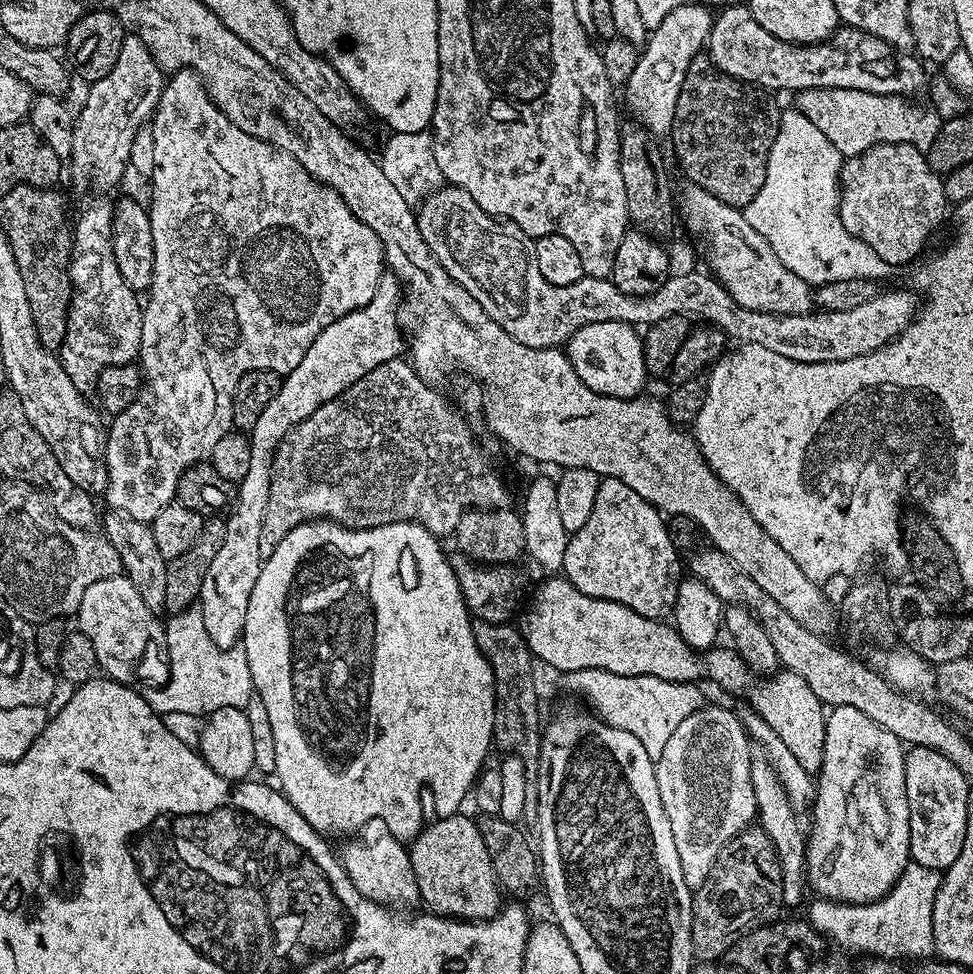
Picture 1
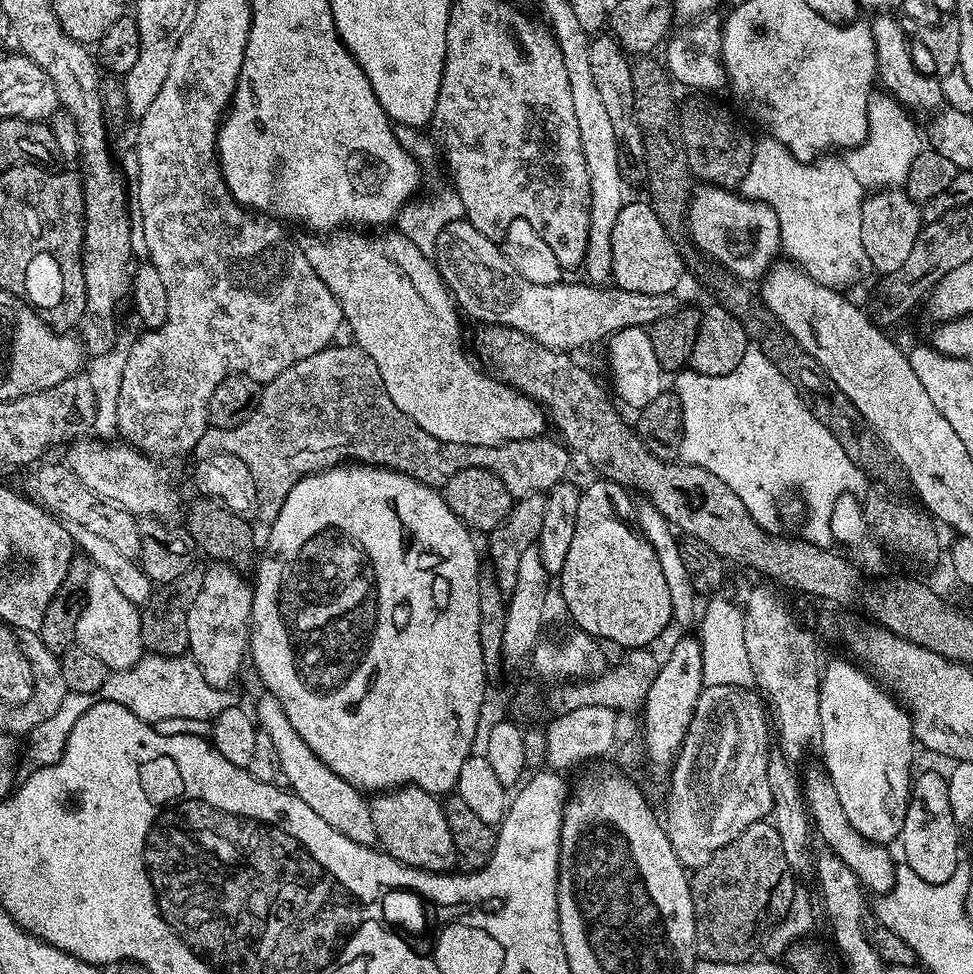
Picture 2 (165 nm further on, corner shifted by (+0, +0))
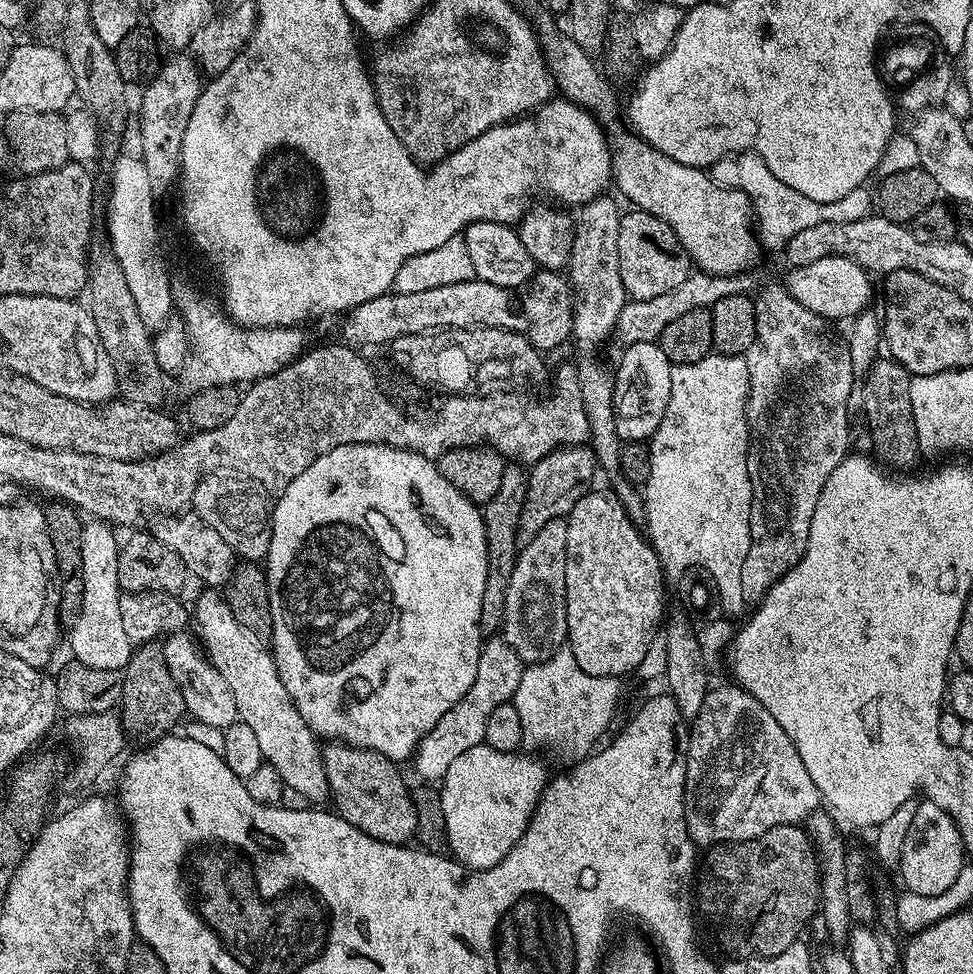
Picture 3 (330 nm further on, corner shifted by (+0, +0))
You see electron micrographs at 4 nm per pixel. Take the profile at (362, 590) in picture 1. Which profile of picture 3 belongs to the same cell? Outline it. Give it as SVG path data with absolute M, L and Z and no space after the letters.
M347 444L322 454L298 478L279 493L272 510L272 537L266 557L266 579L270 590L272 638L270 651L276 659L278 678L286 686L286 694L298 706L298 714L306 718L310 730L320 738L335 738L356 748L374 750L397 762L415 753L416 747L430 730L470 690L474 674L478 674L478 658L482 647L480 615L482 590L486 590L486 526L483 511L466 498L446 478L439 467L422 454L389 444Z

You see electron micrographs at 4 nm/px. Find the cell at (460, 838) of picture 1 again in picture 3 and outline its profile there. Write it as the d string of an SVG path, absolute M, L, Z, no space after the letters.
M328 742L322 748L324 754L324 769L328 779L328 790L335 811L350 826L362 830L362 834L370 834L370 838L378 838L378 842L390 842L401 846L407 845L411 836L417 835L414 802L410 795L409 785L404 785L404 776L400 773L401 765L395 760L386 758L374 750L356 748L343 742Z

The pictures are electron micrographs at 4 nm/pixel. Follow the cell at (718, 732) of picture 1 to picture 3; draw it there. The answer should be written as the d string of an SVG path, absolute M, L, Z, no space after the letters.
M727 682L721 688L709 687L706 702L696 715L688 738L688 761L684 783L684 813L690 838L698 846L731 844L738 840L753 840L766 830L783 824L800 824L807 821L821 807L822 801L814 778L810 778L794 742L778 726L774 714L735 682Z

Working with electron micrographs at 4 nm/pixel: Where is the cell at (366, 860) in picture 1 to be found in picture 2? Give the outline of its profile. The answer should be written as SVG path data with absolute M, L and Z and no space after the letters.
M260 694L256 700L254 719L266 734L270 734L274 750L278 752L280 776L288 779L287 787L291 792L302 798L302 802L306 802L306 806L310 806L310 810L314 810L318 818L323 818L329 826L334 826L338 834L346 834L350 842L375 845L374 820L370 818L369 801L365 793L350 786L350 782L338 778L338 774L334 774L334 770L330 770L330 766L326 766L322 758L318 758L318 754L314 754L310 746L306 746L306 742L302 742L298 730L290 726L290 718L286 718L282 702L278 702L278 698L273 696Z

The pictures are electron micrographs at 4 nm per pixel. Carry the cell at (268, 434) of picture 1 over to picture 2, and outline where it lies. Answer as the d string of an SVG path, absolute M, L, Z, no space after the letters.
M216 562L211 567L204 572L202 590L198 590L186 618L188 652L210 686L228 690L250 652L253 585L228 564Z

